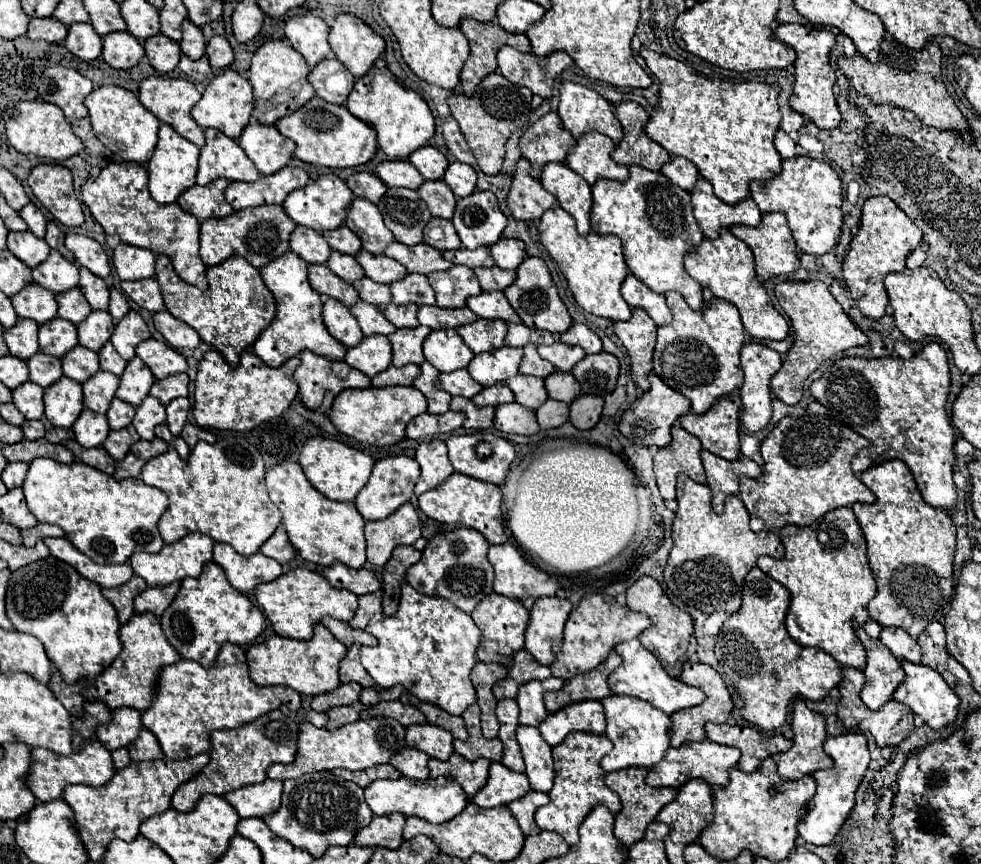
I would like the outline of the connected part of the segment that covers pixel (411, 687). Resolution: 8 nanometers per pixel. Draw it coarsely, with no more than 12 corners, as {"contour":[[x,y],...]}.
{"contour":[[403,583],[371,621],[361,665],[379,687],[461,715],[481,631]]}

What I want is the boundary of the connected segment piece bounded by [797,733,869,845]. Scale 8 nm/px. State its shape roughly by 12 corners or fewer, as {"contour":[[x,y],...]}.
{"contour":[[863,733],[827,737],[835,765],[815,771],[817,793],[799,835],[829,845],[869,767]]}

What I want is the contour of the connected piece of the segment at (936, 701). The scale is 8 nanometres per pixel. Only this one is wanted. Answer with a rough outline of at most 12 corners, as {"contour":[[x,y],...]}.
{"contour":[[901,661],[893,699],[931,729],[957,717],[959,697],[931,667]]}

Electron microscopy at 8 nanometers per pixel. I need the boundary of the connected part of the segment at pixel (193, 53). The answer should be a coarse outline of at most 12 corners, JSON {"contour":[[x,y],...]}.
{"contour":[[189,19],[181,23],[181,51],[189,59],[205,55],[205,37]]}

